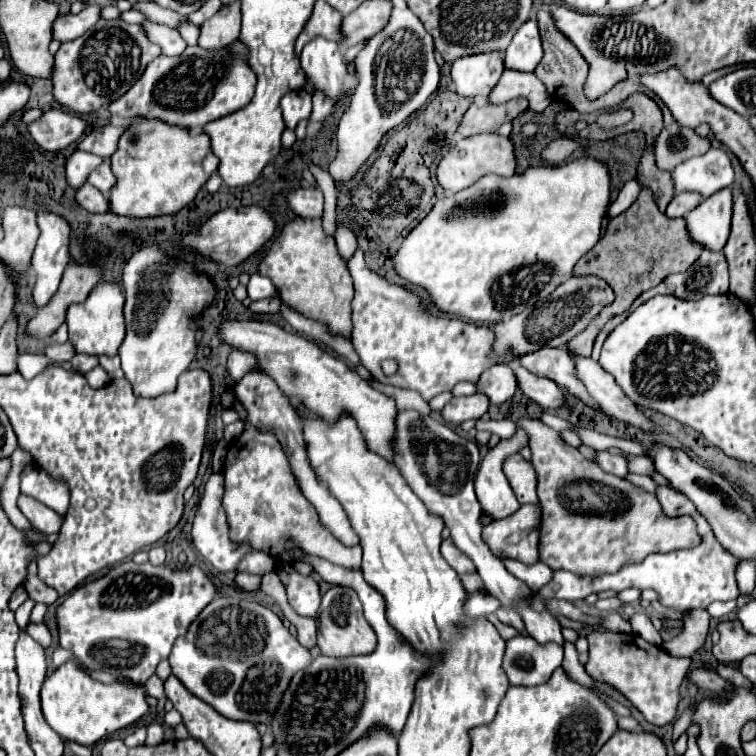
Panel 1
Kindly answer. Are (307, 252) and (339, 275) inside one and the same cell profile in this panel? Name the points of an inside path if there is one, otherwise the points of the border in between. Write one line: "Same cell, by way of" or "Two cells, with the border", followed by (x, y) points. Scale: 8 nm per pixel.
Same cell, by way of (322, 265)

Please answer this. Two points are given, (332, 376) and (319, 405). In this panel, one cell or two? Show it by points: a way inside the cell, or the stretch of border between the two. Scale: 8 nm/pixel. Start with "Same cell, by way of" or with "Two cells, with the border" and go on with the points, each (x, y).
Same cell, by way of (329, 391)

